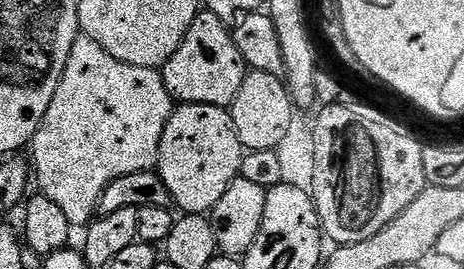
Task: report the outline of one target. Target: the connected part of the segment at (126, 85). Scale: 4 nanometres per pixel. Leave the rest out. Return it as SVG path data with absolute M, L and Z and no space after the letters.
M80 36L73 44L73 52L69 52L69 64L61 76L61 84L57 84L53 104L49 104L41 128L29 144L35 161L33 178L36 183L39 181L38 193L53 200L53 204L65 212L65 220L69 220L72 227L86 227L96 217L101 196L113 180L158 167L161 136L172 109L173 99L158 69L125 64L109 56L92 38Z

